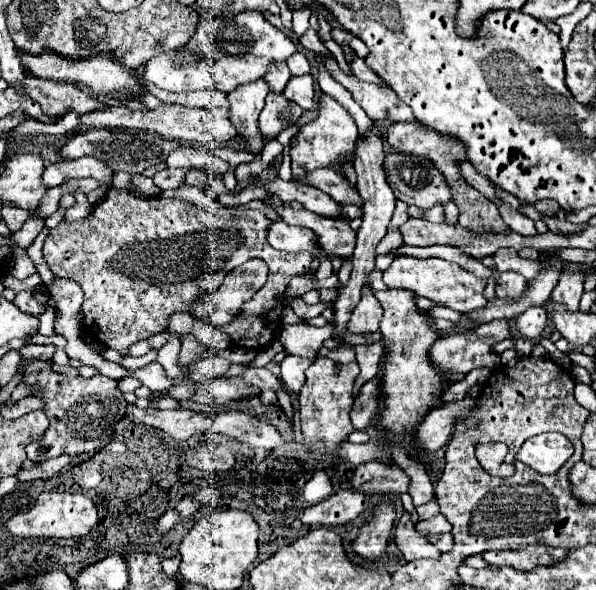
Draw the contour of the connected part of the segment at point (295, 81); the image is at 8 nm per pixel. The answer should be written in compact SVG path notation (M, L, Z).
M300 75L300 77L292 77L288 81L288 85L284 87L282 95L294 103L298 103L302 109L312 109L316 105L314 97L314 81L310 75Z

